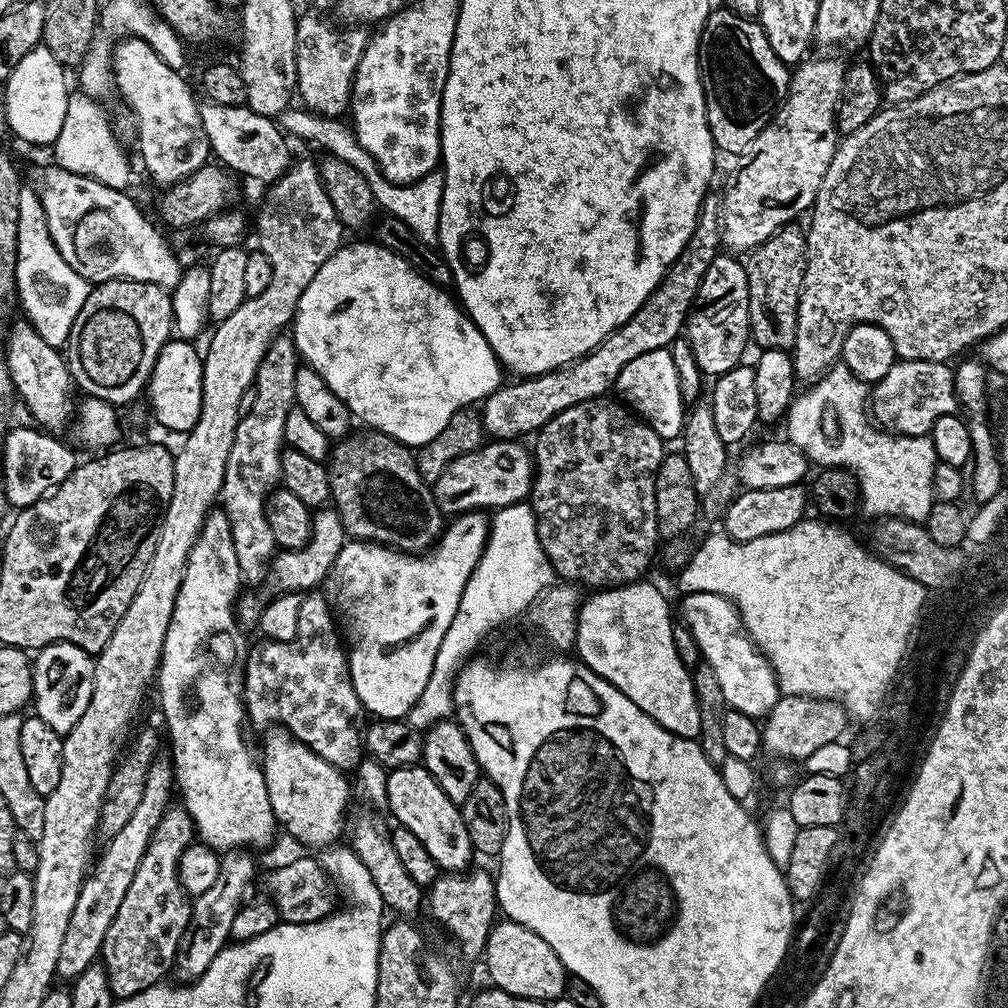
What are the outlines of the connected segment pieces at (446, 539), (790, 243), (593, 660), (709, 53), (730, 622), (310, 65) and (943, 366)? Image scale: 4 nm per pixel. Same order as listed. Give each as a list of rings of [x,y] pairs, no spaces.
[[[483,511],[461,512],[447,521],[430,554],[398,552],[370,540],[354,539],[338,550],[338,558],[334,558],[334,566],[328,572],[326,599],[338,617],[346,641],[350,678],[365,713],[373,712],[373,717],[382,720],[399,720],[409,715],[434,670],[438,646],[442,646],[442,638],[446,638],[446,630],[450,630],[450,622],[458,614],[462,590],[466,590],[466,582],[482,558],[489,531],[490,520]]]
[[[795,223],[779,228],[766,242],[753,248],[746,256],[746,282],[750,286],[750,310],[748,311],[748,330],[753,345],[763,350],[789,351],[796,345],[796,331],[798,330],[798,302],[800,301],[800,287],[806,278],[808,265],[808,237],[803,227],[796,228]]]
[[[633,582],[631,584],[622,584],[619,586],[609,587],[607,590],[596,590],[591,594],[592,597],[585,599],[580,605],[580,610],[576,614],[576,643],[574,652],[577,657],[586,665],[591,672],[598,674],[606,682],[613,684],[619,692],[626,694],[626,698],[630,698],[630,702],[634,702],[634,706],[638,706],[647,716],[654,718],[666,730],[670,730],[676,736],[684,736],[688,740],[696,740],[700,734],[700,715],[698,714],[698,702],[694,694],[694,686],[692,685],[692,673],[678,658],[678,650],[674,650],[674,612],[668,609],[668,600],[655,588],[652,584],[644,584],[645,582]]]
[[[720,6],[709,11],[708,21],[700,35],[700,80],[704,83],[704,101],[708,111],[708,125],[712,131],[712,140],[721,153],[745,152],[758,138],[758,134],[772,120],[772,113],[780,106],[780,101],[788,97],[789,65],[783,64],[770,50],[770,42],[763,39],[764,31],[756,20],[738,18],[738,14],[730,14]]]
[[[690,592],[683,597],[678,608],[678,616],[683,627],[690,630],[694,642],[698,642],[698,650],[703,663],[714,670],[714,678],[718,678],[718,686],[722,686],[722,698],[731,711],[741,712],[757,718],[767,717],[768,711],[781,698],[781,691],[776,685],[774,670],[768,665],[768,659],[757,648],[747,630],[735,604],[724,596],[709,592]]]
[[[308,12],[299,17],[296,22],[296,92],[298,93],[298,100],[301,105],[307,111],[316,113],[317,116],[323,116],[325,118],[336,118],[341,115],[340,111],[347,109],[350,104],[350,97],[352,95],[352,79],[356,76],[356,67],[358,62],[362,58],[362,54],[366,50],[368,45],[369,33],[365,31],[363,27],[360,26],[337,26],[331,19],[323,20],[316,12]]]
[[[899,359],[889,374],[873,387],[870,396],[873,421],[883,431],[895,435],[929,435],[938,418],[955,415],[960,408],[955,389],[955,369],[946,362]]]

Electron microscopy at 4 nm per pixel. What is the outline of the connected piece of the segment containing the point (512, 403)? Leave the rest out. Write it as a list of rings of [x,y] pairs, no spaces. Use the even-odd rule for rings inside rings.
[[[719,195],[704,197],[704,207],[700,210],[688,245],[668,267],[668,272],[660,279],[659,288],[655,288],[639,310],[622,327],[613,330],[593,352],[587,352],[581,360],[564,368],[556,368],[541,376],[517,379],[517,384],[505,383],[490,393],[479,409],[485,433],[492,440],[515,440],[524,438],[527,432],[535,434],[543,424],[550,422],[550,418],[562,414],[562,410],[570,410],[570,406],[578,406],[578,402],[607,397],[615,389],[619,374],[634,358],[668,348],[680,338],[688,322],[688,311],[698,294],[698,286],[702,286],[702,278],[706,278],[706,270],[721,247],[721,207]]]

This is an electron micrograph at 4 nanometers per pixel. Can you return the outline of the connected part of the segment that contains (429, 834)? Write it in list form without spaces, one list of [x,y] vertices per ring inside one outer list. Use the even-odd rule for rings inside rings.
[[[422,766],[391,769],[385,784],[388,795],[386,808],[388,812],[392,811],[395,823],[416,835],[418,842],[426,846],[430,858],[434,858],[436,865],[445,873],[463,873],[474,859],[470,834],[466,834],[466,822],[459,807],[442,794],[442,786],[438,786]]]

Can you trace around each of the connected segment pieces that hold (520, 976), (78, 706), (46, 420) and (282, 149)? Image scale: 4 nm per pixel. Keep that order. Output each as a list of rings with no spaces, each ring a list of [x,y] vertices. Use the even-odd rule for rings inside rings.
[[[507,918],[493,923],[488,940],[484,944],[482,959],[484,959],[485,966],[488,967],[488,976],[492,979],[489,981],[506,994],[514,994],[518,998],[530,998],[545,1002],[558,1000],[565,995],[564,987],[567,986],[568,980],[570,981],[569,973],[565,972],[558,954],[554,954],[551,946],[542,942],[542,938],[538,938],[538,934],[534,934],[534,930]]]
[[[47,644],[39,649],[32,660],[32,694],[34,697],[35,715],[46,722],[55,732],[66,734],[86,714],[86,706],[90,706],[90,694],[94,690],[95,659],[86,651],[73,644]]]
[[[20,322],[17,328],[9,330],[8,345],[3,345],[2,350],[6,354],[15,395],[24,399],[29,414],[37,420],[33,421],[44,430],[56,430],[52,428],[62,427],[67,420],[69,423],[74,412],[74,385],[68,373],[65,353],[50,346],[50,342],[42,342],[42,338],[27,322]]]
[[[204,102],[200,104],[200,117],[211,155],[237,177],[249,176],[252,180],[261,180],[261,185],[267,186],[293,163],[294,155],[288,149],[289,137],[271,116],[259,116],[247,106],[239,108]]]

